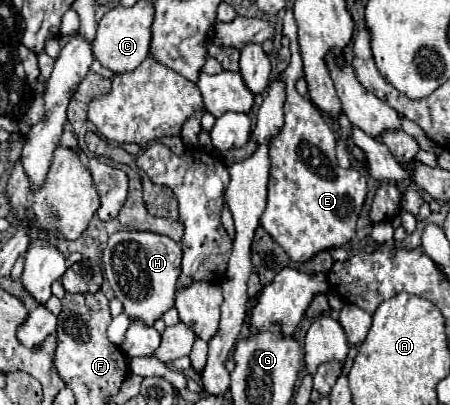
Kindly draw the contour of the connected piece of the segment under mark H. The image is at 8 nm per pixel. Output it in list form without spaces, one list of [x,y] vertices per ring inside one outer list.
[[[122,230],[108,238],[104,250],[104,274],[116,294],[124,304],[124,312],[130,318],[140,318],[152,326],[162,314],[174,306],[174,294],[178,290],[182,262],[182,246],[168,236],[156,232]]]

